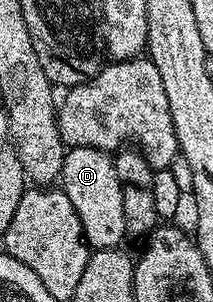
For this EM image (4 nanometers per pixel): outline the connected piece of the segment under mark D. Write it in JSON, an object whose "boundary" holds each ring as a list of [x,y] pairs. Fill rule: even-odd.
{"boundary":[[[70,147],[62,157],[60,189],[72,201],[76,217],[80,217],[82,235],[91,248],[103,251],[117,247],[127,238],[124,225],[124,196],[116,178],[113,158],[107,152],[91,147]]]}

